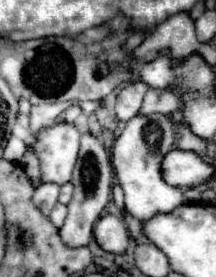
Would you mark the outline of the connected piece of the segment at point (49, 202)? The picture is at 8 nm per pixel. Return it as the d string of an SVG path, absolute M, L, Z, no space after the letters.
M41 184L39 188L35 188L33 202L41 210L43 216L49 216L49 212L57 204L57 196L59 196L59 186L55 186L55 184Z

